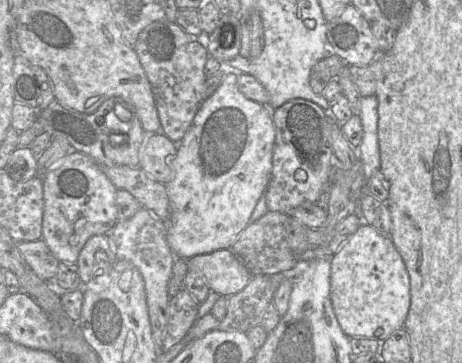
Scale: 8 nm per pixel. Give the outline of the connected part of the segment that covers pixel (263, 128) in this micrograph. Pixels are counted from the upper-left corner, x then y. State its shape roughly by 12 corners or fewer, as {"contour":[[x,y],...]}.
{"contour":[[237,75],[177,144],[175,258],[232,247],[268,187],[271,110]]}

